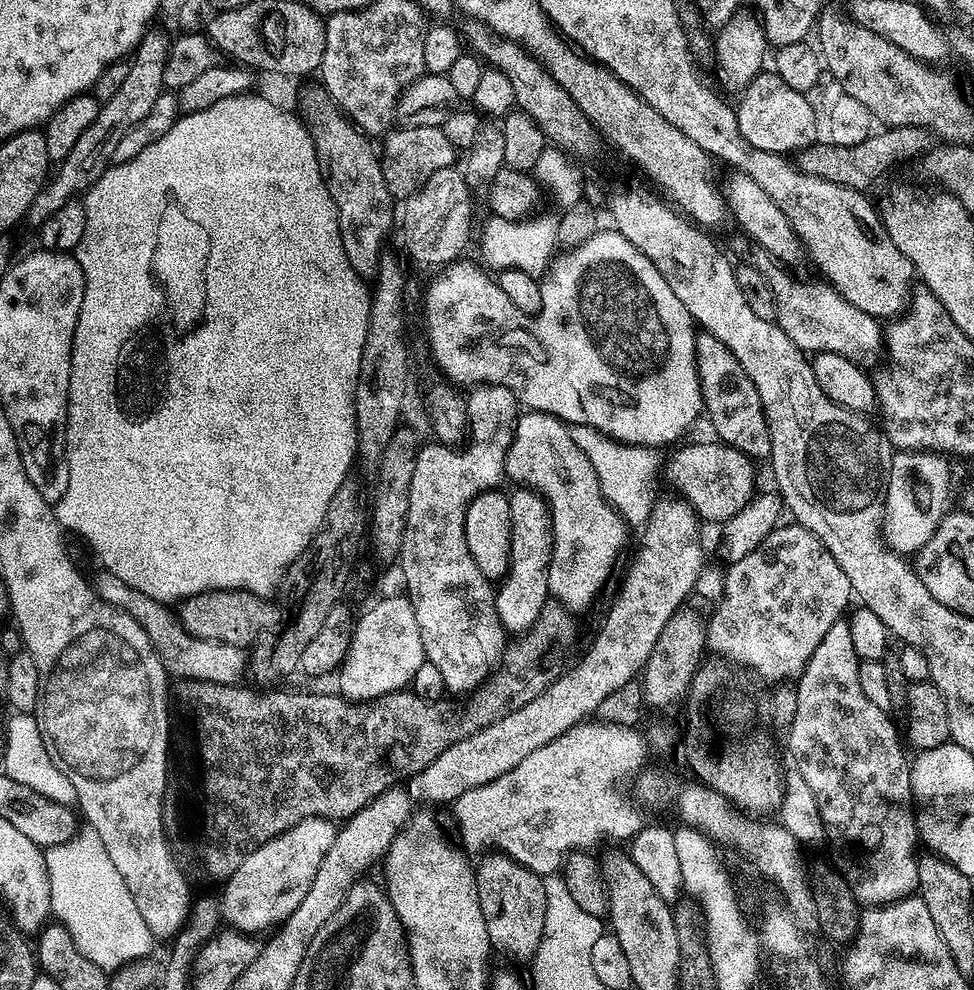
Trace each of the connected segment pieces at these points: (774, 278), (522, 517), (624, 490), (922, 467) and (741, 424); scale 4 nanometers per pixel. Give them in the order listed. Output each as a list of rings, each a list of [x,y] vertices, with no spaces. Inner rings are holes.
[[[776,266],[773,272],[767,273],[775,292],[775,321],[804,353],[833,352],[850,362],[868,366],[879,354],[880,348],[882,352],[882,324],[877,317],[846,302],[846,298],[842,298],[842,294],[835,288],[824,284],[808,287],[787,276],[783,270],[783,267]]]
[[[516,490],[508,496],[510,502],[510,522],[512,533],[510,534],[510,560],[508,573],[499,581],[496,588],[496,613],[505,633],[523,634],[532,627],[532,623],[538,618],[542,606],[550,599],[548,590],[548,567],[552,561],[552,526],[551,514],[548,510],[547,501],[538,494],[534,496],[530,490]]]
[[[576,426],[571,429],[574,442],[584,451],[598,478],[601,494],[609,506],[620,517],[625,525],[648,523],[648,515],[652,512],[654,495],[648,489],[648,483],[657,479],[662,468],[661,453],[655,448],[617,444],[609,436],[603,436],[597,428]]]
[[[896,450],[893,451],[890,470],[888,471],[888,489],[884,507],[884,538],[889,547],[901,554],[915,554],[938,530],[944,517],[953,511],[952,504],[952,468],[948,465],[949,457],[929,450]]]
[[[701,331],[696,338],[696,369],[704,398],[706,420],[708,416],[716,431],[715,439],[721,444],[729,444],[753,461],[767,461],[772,454],[772,443],[770,430],[766,426],[766,414],[762,410],[758,390],[754,390],[754,382],[746,378],[746,370],[742,370],[738,358],[734,358],[734,354],[730,354],[730,350],[718,342],[718,338]]]

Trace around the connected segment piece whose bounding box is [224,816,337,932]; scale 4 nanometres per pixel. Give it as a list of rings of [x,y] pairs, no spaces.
[[[311,816],[298,822],[298,826],[270,838],[262,846],[255,848],[250,855],[244,857],[238,870],[234,870],[228,880],[230,888],[226,892],[226,902],[224,901],[224,916],[227,923],[229,920],[232,923],[229,925],[236,930],[255,932],[254,930],[266,928],[274,923],[277,925],[287,920],[290,913],[298,910],[302,898],[306,898],[306,890],[310,890],[314,876],[318,874],[318,868],[322,866],[322,858],[326,850],[334,846],[336,829],[337,825],[333,821],[322,816]]]

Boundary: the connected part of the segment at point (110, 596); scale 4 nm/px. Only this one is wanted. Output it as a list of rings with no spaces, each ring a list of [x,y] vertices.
[[[107,575],[104,578],[104,585],[99,585],[98,591],[101,598],[116,608],[128,612],[142,630],[150,638],[154,650],[160,655],[160,661],[173,677],[180,676],[181,681],[185,680],[205,680],[215,684],[239,685],[244,676],[244,655],[245,649],[238,646],[230,646],[226,642],[214,642],[206,638],[194,638],[186,629],[180,625],[177,613],[172,612],[167,603],[146,598],[133,587],[126,586],[121,579],[116,576]]]

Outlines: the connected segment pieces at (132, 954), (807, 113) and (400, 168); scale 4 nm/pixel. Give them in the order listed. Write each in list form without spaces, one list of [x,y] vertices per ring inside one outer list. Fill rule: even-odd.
[[[81,831],[67,843],[47,849],[44,861],[52,916],[70,930],[74,946],[78,946],[90,962],[105,970],[119,970],[147,954],[148,943],[154,940],[152,931],[142,922],[142,914],[138,914],[138,906],[134,906],[134,898],[130,898],[130,890],[126,890],[126,882],[122,882],[122,874],[118,874],[96,832]]]
[[[774,70],[760,71],[752,79],[747,90],[739,97],[740,104],[735,105],[738,130],[742,130],[742,138],[746,138],[746,142],[750,142],[750,146],[754,146],[758,150],[781,154],[799,154],[803,148],[810,147],[818,140],[818,136],[816,136],[816,112],[807,99],[809,97],[805,93],[792,90]]]
[[[396,126],[383,137],[382,143],[384,143],[384,152],[382,148],[380,169],[386,178],[386,186],[390,190],[390,194],[400,202],[414,195],[422,186],[426,186],[426,182],[432,174],[438,174],[438,170],[453,167],[458,160],[457,148],[446,138],[441,127],[405,128]]]

